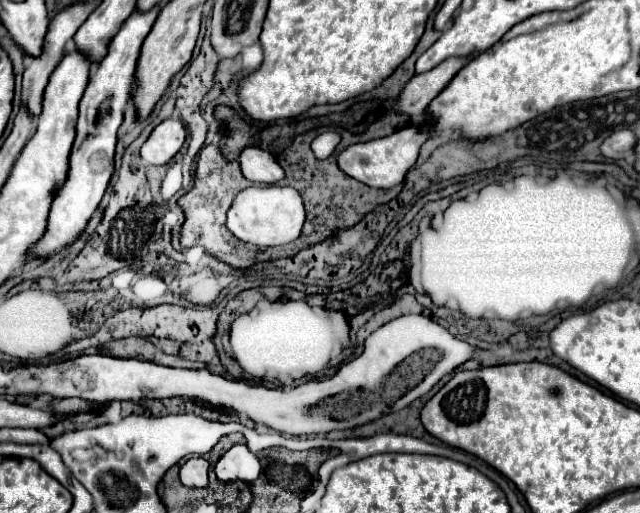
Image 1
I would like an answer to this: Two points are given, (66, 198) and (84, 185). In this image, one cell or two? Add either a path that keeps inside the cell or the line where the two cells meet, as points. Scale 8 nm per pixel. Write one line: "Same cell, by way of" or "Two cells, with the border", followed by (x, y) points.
Same cell, by way of (75, 194)

